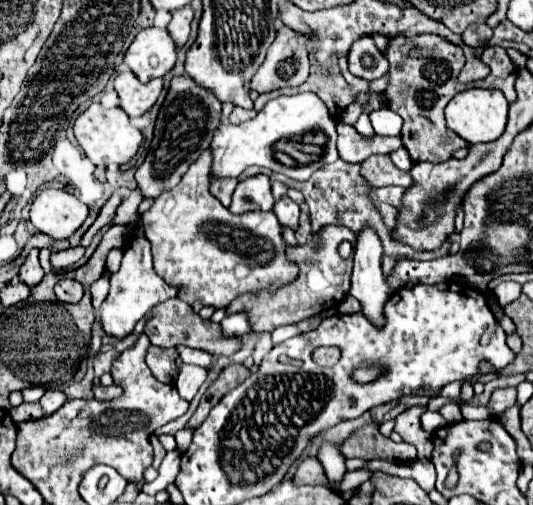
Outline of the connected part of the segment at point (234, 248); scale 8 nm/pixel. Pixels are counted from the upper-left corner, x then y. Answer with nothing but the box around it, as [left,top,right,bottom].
[141,150,299,310]

